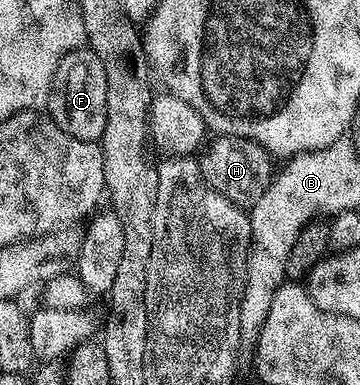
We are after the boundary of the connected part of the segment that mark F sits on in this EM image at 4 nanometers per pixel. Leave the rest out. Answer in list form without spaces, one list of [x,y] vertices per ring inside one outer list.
[[[89,47],[74,49],[61,59],[51,84],[51,98],[46,108],[52,121],[73,139],[102,142],[107,118],[107,76],[101,59]]]

